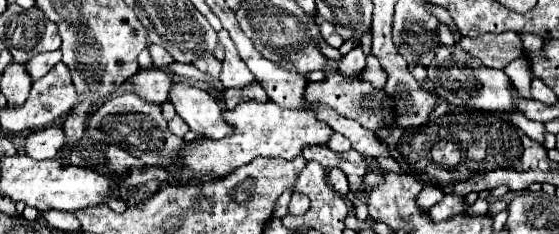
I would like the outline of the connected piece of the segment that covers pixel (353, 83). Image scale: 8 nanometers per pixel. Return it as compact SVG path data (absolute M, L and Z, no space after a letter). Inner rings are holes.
M325 75L323 81L315 81L315 83L307 83L305 87L305 101L309 103L323 103L333 107L337 113L349 117L349 119L357 119L363 127L377 131L381 127L383 121L393 123L393 103L391 99L385 95L385 91L377 91L371 83L367 81L359 81L357 77L345 77L345 75Z

